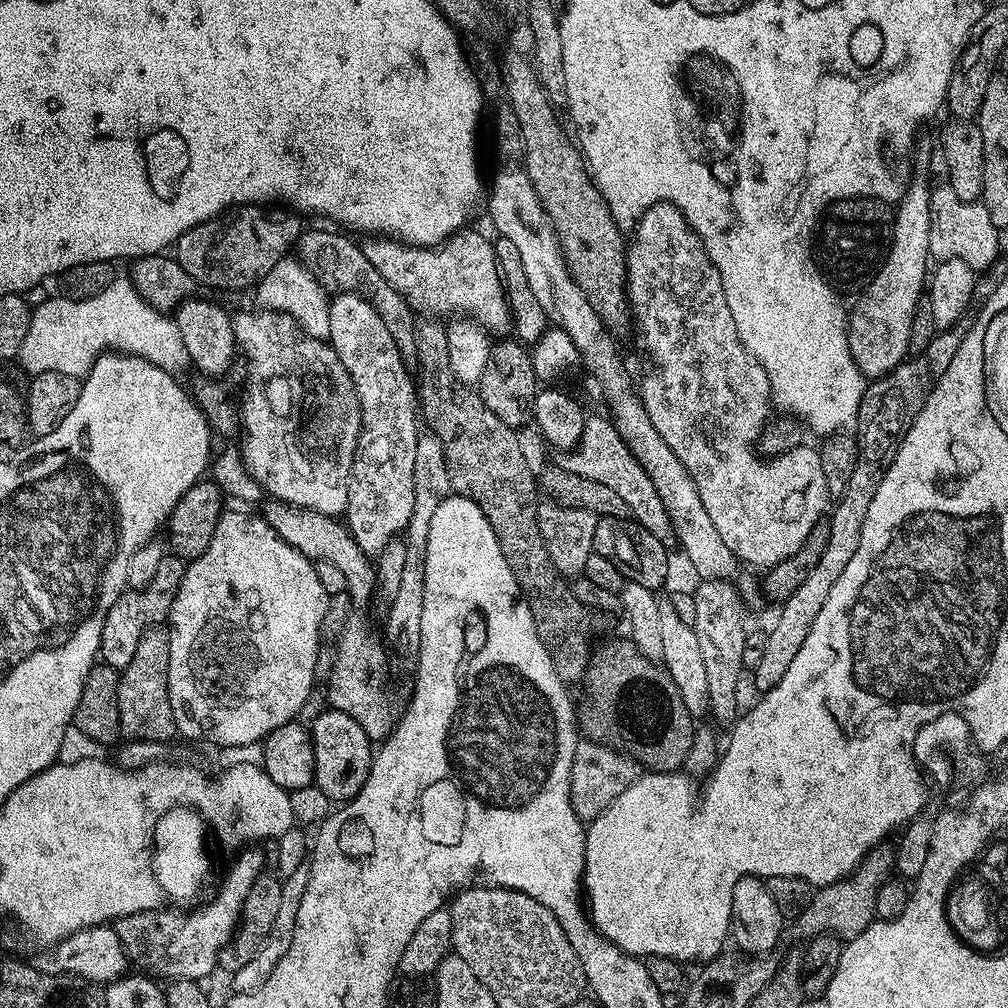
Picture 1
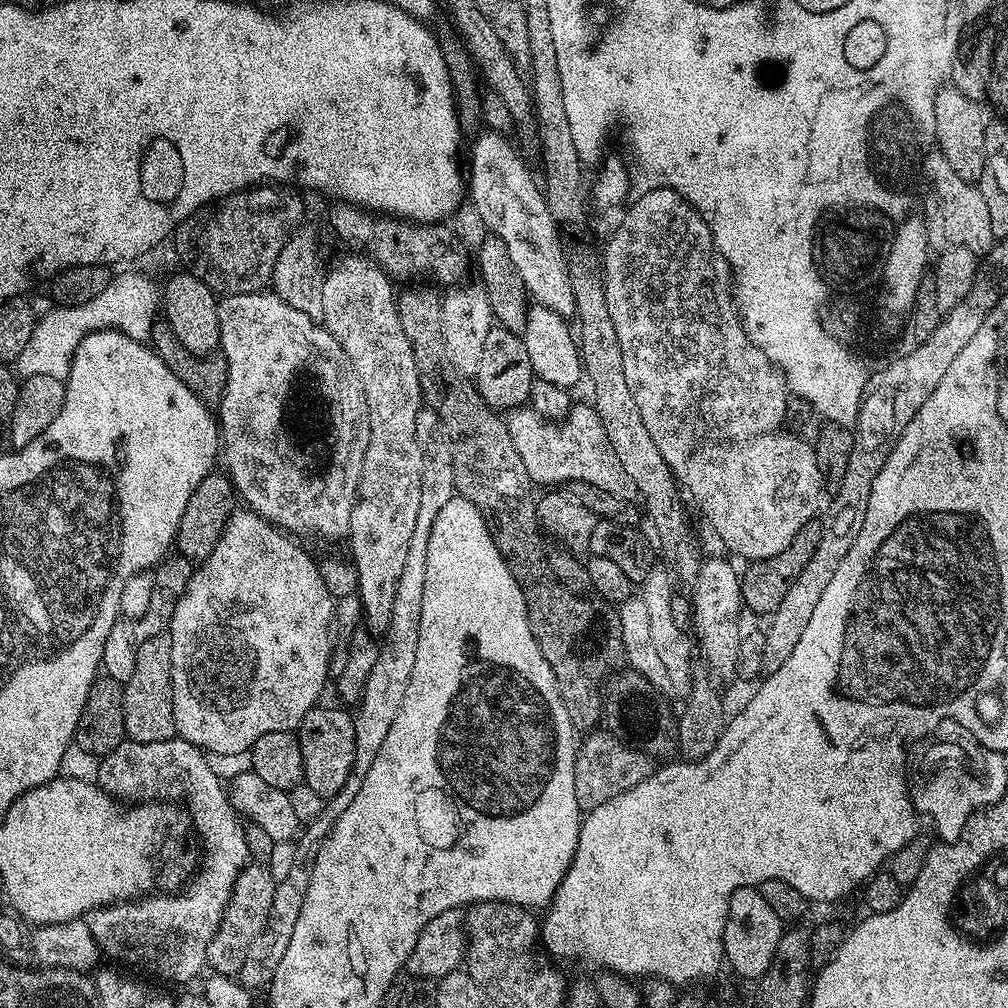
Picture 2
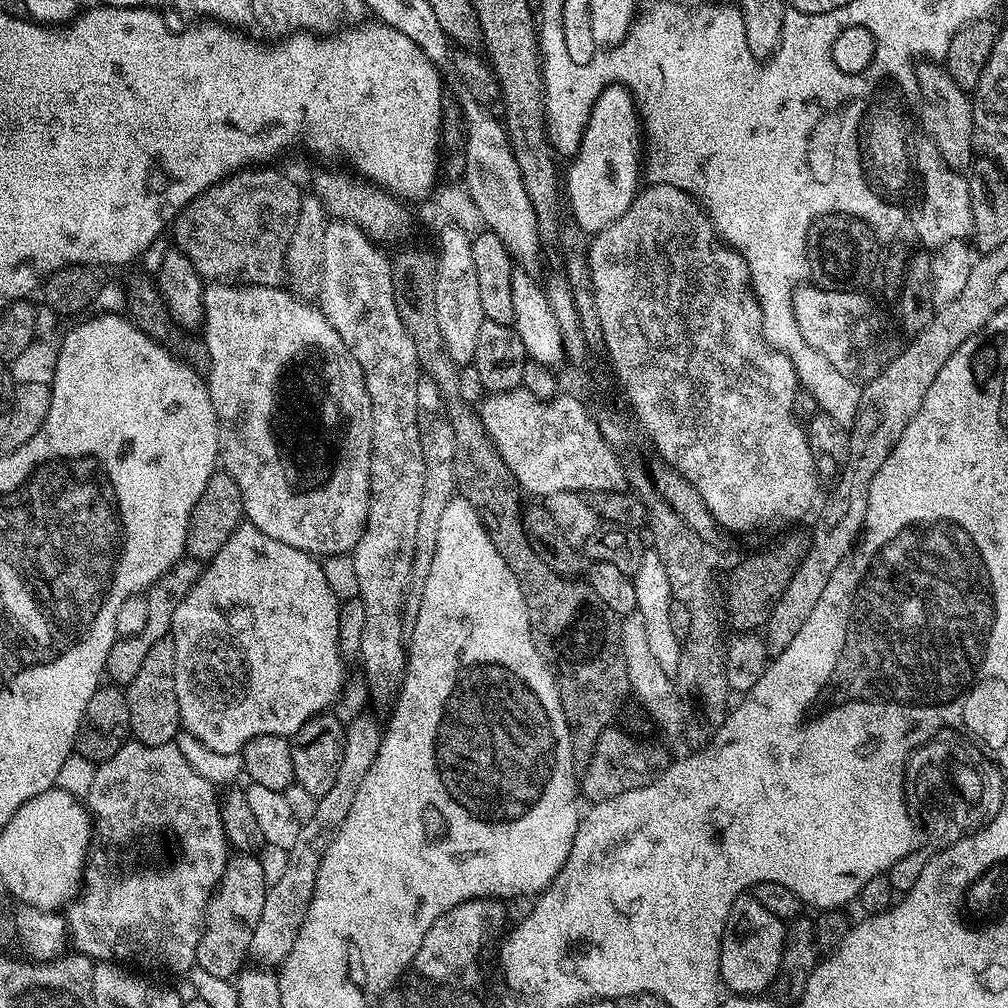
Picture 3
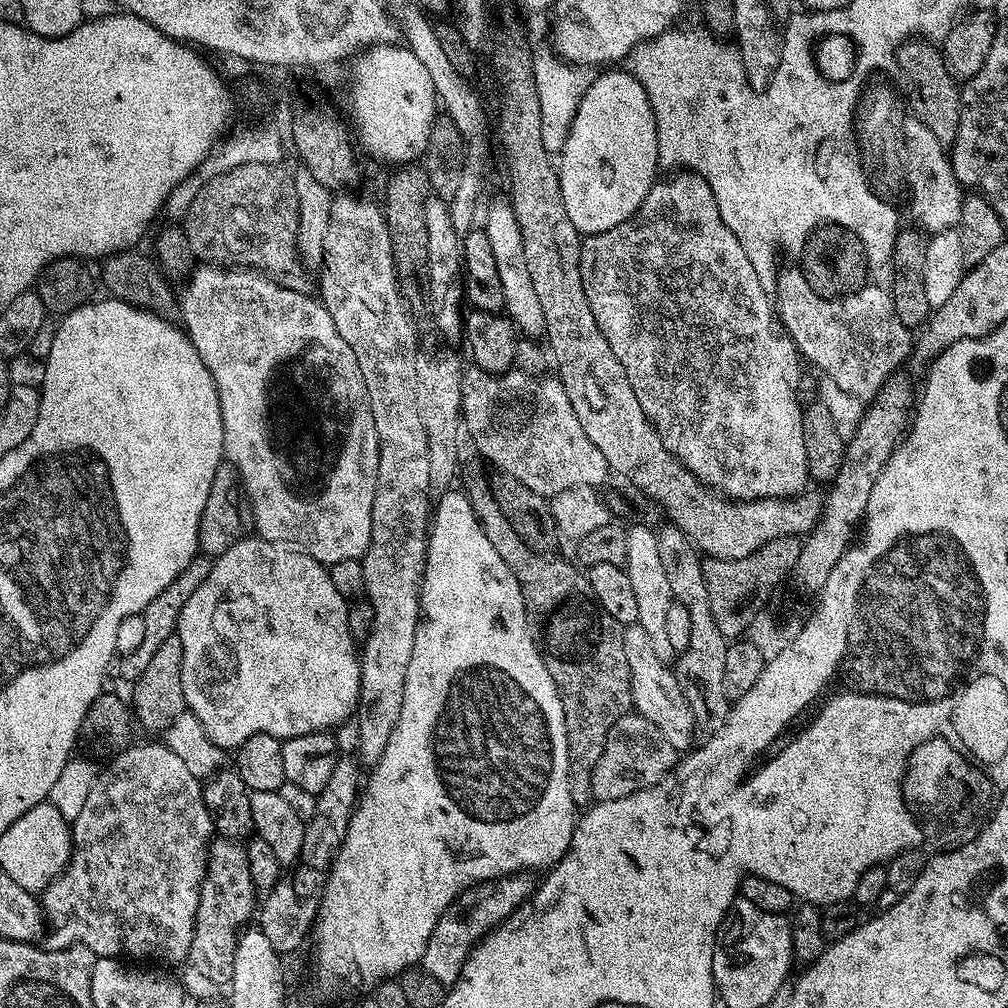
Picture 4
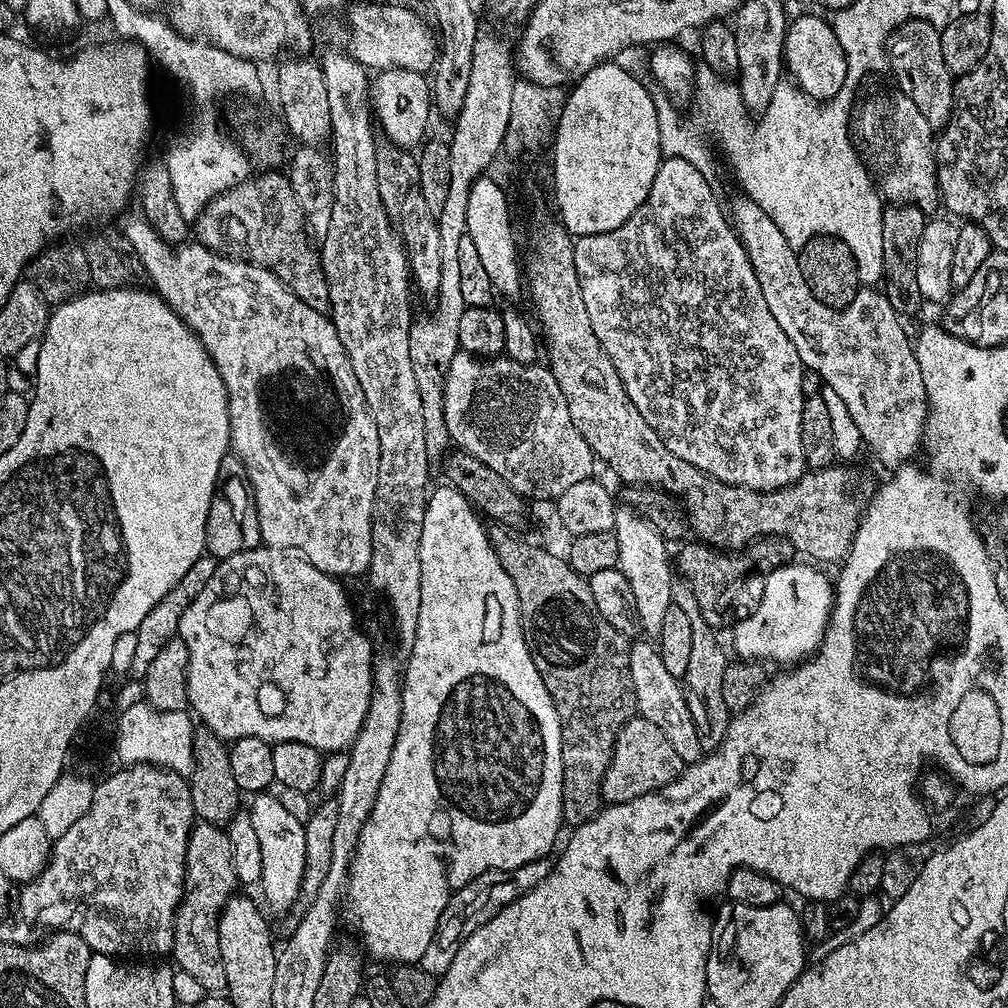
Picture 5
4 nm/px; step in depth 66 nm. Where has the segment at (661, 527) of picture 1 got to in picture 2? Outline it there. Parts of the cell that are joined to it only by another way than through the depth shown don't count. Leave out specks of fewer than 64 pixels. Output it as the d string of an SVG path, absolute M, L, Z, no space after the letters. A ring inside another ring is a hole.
M573 403L567 416L559 422L543 420L530 406L513 408L507 413L506 423L514 450L518 450L518 458L522 458L522 466L526 466L533 485L566 486L577 480L598 486L598 490L606 490L623 500L637 499L630 474L618 462L618 454L614 454L614 446L610 446L610 438L591 403Z

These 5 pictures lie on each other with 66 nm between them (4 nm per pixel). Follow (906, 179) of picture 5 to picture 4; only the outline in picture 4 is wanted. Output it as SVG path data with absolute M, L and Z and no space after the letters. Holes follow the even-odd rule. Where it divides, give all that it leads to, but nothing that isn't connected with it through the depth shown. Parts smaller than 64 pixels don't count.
M921 120L917 124L908 124L908 180L912 180L912 200L916 200L916 216L920 216L919 227L925 233L941 232L959 225L961 216L966 212L964 198L960 194L962 185L956 180L946 145L938 138L938 134L934 134L934 130L930 130L930 126L926 126Z

